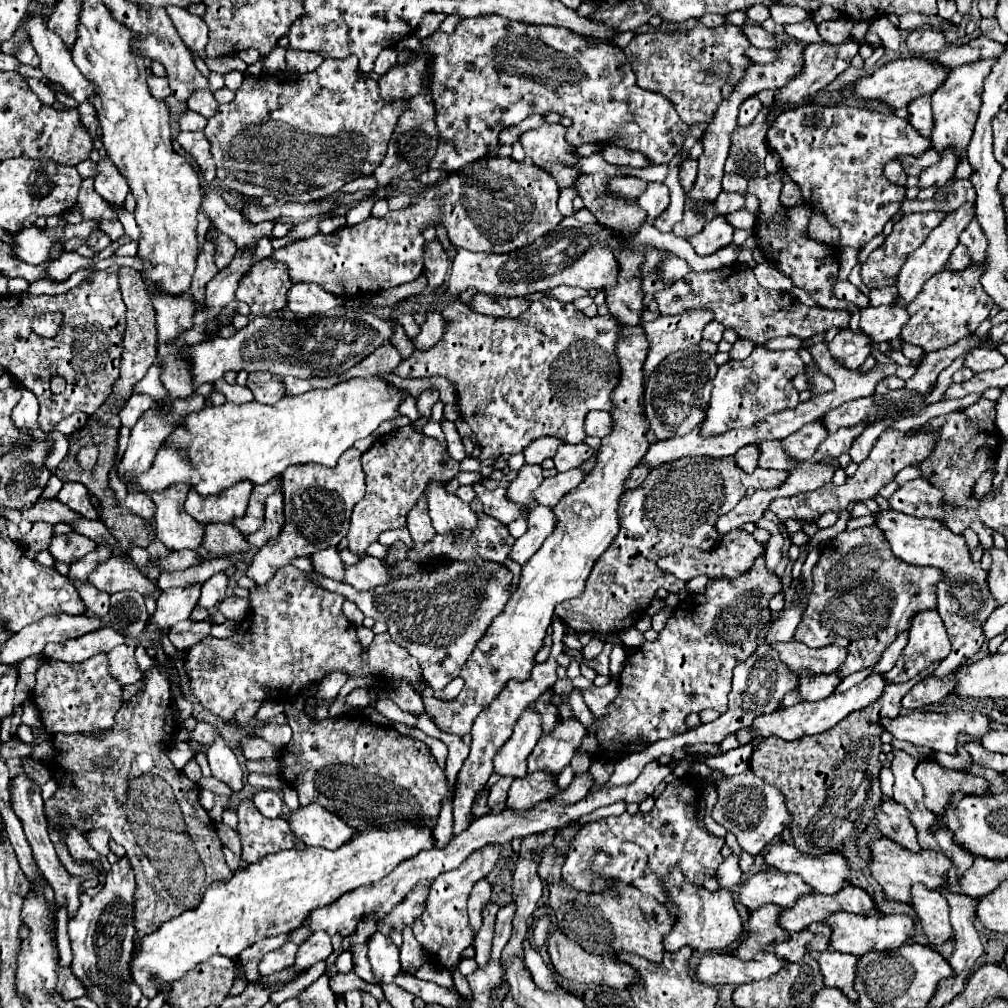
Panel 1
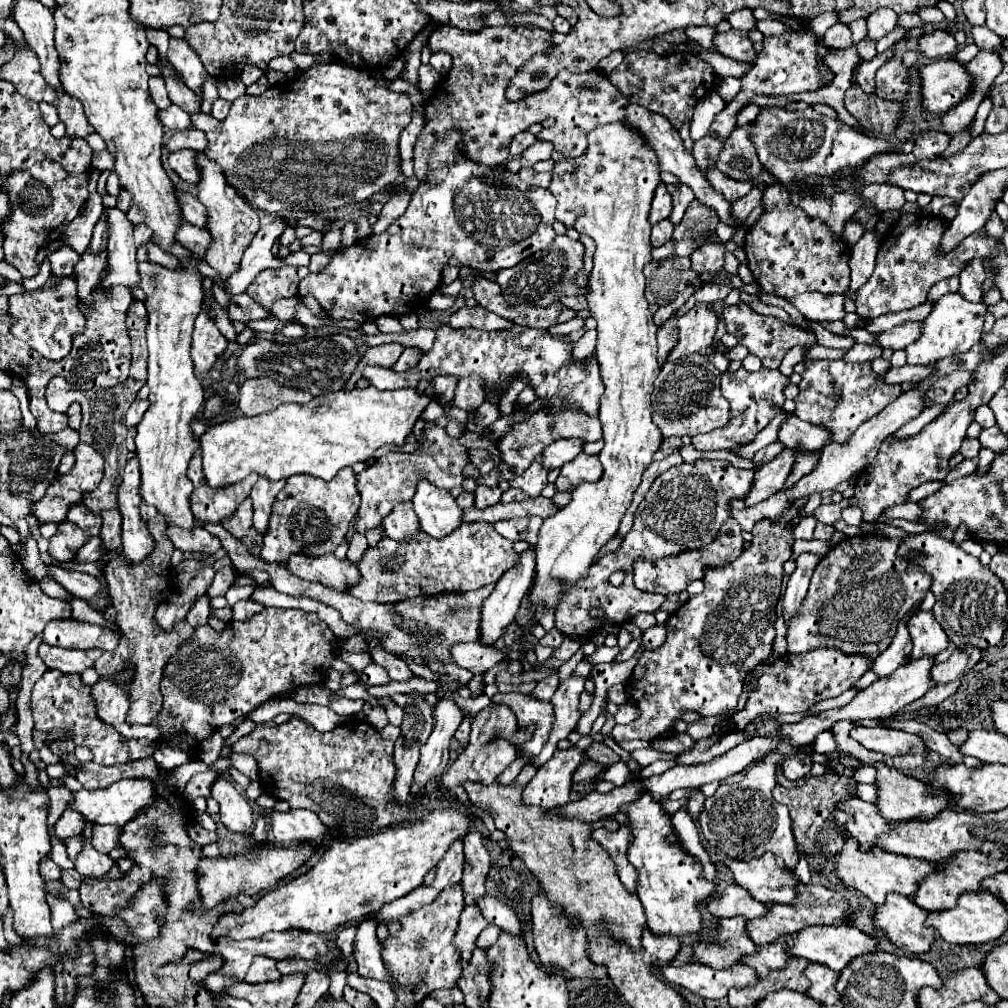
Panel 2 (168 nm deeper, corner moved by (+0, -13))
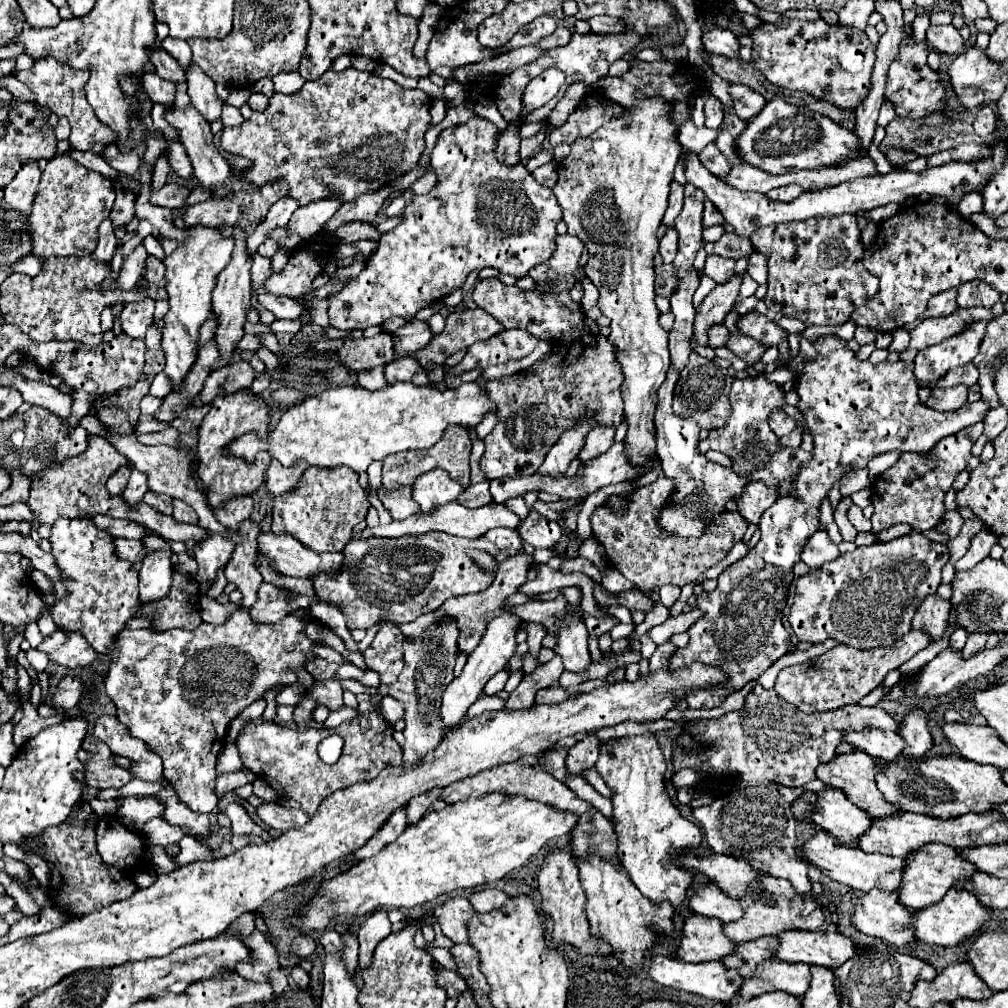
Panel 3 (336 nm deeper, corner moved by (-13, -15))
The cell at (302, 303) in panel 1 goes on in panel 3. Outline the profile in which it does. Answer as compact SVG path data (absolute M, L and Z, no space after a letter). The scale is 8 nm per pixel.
M259 288L259 302L271 310L277 318L285 318L285 320L295 320L301 316L303 306L297 300L291 298L279 298L279 296L271 296L265 292L265 288Z

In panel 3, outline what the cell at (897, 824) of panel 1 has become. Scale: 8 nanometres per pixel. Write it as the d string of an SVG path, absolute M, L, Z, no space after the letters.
M841 790L817 792L817 796L819 800L815 804L815 812L811 814L813 824L835 834L841 842L857 846L859 838L871 828L873 818L855 806Z

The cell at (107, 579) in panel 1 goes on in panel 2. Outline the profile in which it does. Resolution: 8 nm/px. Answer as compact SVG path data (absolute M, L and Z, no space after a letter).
M48 564L48 576L52 580L56 580L66 592L70 592L72 596L82 598L82 600L88 600L88 598L96 596L98 592L106 590L106 586L100 578L94 578L94 576L88 576L82 572L64 570L62 566L54 566L54 564Z

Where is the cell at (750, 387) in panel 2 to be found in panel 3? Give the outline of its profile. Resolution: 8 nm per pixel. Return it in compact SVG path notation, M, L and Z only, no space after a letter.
M765 374L749 376L749 378L735 378L731 386L731 420L721 430L709 432L709 442L711 450L723 452L733 460L735 472L741 476L747 476L749 480L759 478L767 486L781 484L781 494L787 494L791 490L793 476L797 472L797 464L803 464L805 452L801 450L791 450L791 448L781 448L779 438L775 432L769 428L769 416L775 410L783 410L785 406L785 390L781 384L771 382L765 378Z

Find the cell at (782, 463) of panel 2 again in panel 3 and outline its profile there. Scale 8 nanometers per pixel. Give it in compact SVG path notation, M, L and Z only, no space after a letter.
M751 482L747 484L747 492L743 492L743 496L739 496L737 506L739 506L739 514L743 514L743 518L751 524L759 522L763 512L779 498L779 488L777 486L765 486L761 482Z

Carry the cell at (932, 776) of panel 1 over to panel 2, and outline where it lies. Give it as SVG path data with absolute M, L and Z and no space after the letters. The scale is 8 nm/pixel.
M884 762L874 764L876 768L876 782L874 786L878 788L878 812L886 818L886 822L906 822L910 818L918 818L918 820L928 820L934 818L934 814L938 814L944 808L950 808L954 802L944 794L940 796L932 796L930 788L926 786L926 782L920 782L916 778L906 778L902 772L898 770L890 770Z

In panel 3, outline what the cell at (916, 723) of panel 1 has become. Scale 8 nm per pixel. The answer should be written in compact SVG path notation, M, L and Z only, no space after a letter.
M877 728L861 730L861 732L845 732L843 742L849 742L855 748L871 756L879 756L887 762L895 760L907 746L907 742L897 732L887 732L887 730L877 730Z

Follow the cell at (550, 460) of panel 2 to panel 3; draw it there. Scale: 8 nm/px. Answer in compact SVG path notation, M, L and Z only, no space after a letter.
M607 426L593 428L585 438L585 444L579 452L579 460L587 462L587 460L597 458L603 452L607 452L613 446L613 436L615 436L615 428L607 428Z

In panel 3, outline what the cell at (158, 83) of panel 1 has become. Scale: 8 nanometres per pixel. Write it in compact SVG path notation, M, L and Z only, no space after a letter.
M149 72L143 80L143 88L147 90L147 96L151 96L153 102L171 106L175 102L175 84L163 80L159 74Z

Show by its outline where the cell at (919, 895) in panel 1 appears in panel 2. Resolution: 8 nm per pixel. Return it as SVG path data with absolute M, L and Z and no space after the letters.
M890 894L872 914L874 928L880 928L888 940L906 954L922 954L930 948L936 932L924 926L928 912L918 908L908 896Z

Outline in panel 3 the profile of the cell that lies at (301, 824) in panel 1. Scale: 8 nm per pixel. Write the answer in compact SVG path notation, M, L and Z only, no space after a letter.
M269 802L269 804L259 806L257 814L265 824L269 824L273 830L277 830L281 834L291 828L301 828L309 822L309 816L303 810L291 808L291 806L279 804L279 802Z

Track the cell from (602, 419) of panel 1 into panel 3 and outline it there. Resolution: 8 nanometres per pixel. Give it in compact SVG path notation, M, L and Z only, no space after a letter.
M497 278L479 280L473 290L473 300L505 328L523 328L541 340L554 342L547 360L535 362L527 370L527 378L511 376L493 382L489 380L485 386L487 396L499 410L499 424L485 438L485 454L481 456L481 470L487 480L535 474L559 436L585 418L593 418L595 426L607 424L617 428L621 424L621 376L619 368L615 368L611 342L583 328L585 314L581 304L573 302L569 294L539 296L533 290L523 292L517 286L505 286Z

